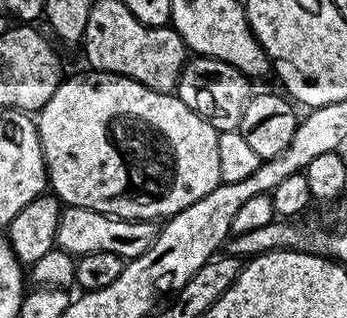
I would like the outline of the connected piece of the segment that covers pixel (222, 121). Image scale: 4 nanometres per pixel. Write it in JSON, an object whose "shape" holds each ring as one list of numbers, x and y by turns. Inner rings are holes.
{"shape":[[192,55,187,58,175,87,175,94,190,111,198,111,216,132,230,133,240,128,240,120,246,111,246,103,254,96,253,82,230,63,213,57]]}

